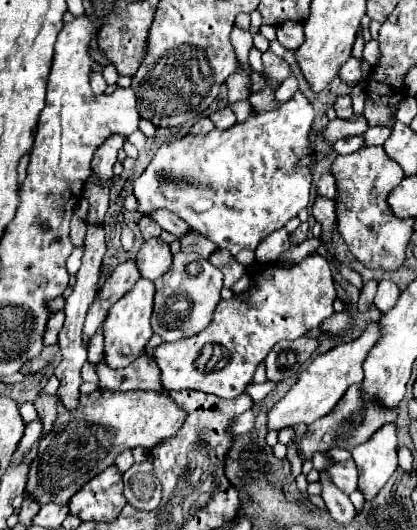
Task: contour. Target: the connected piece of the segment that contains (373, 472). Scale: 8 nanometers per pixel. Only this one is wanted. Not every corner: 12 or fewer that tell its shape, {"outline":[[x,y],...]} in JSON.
{"outline":[[384,424],[352,450],[358,488],[372,500],[398,468],[398,428]]}

